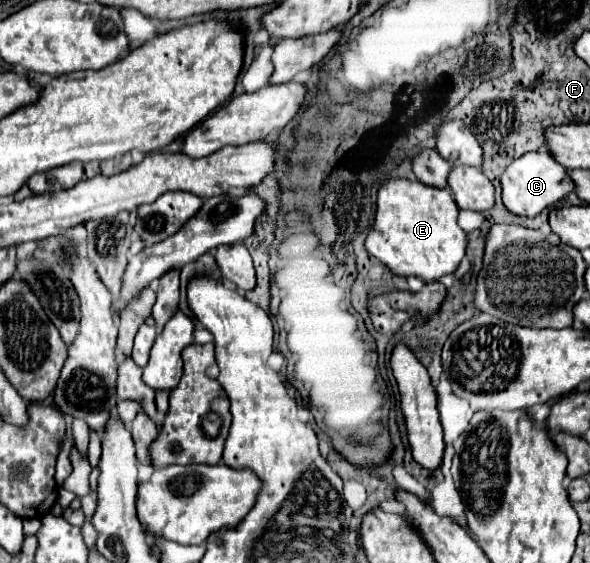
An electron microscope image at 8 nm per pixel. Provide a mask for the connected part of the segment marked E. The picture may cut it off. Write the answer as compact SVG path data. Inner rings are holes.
M388 179L378 191L374 227L366 249L394 275L420 277L426 283L440 281L458 269L466 255L466 233L458 225L458 205L450 189L428 187L416 179Z

